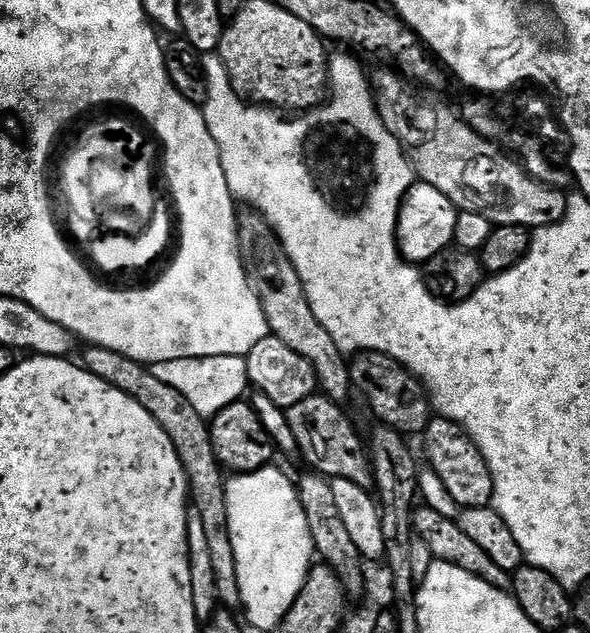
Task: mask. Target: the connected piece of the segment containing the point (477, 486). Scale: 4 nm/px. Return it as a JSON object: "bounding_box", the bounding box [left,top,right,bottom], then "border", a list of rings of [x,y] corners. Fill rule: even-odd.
{"bounding_box":[424,420,494,509],"border":[[[431,420],[424,430],[426,437],[426,457],[429,468],[444,481],[448,492],[462,509],[484,507],[494,499],[494,484],[488,463],[476,447],[476,443],[454,421]]]}

